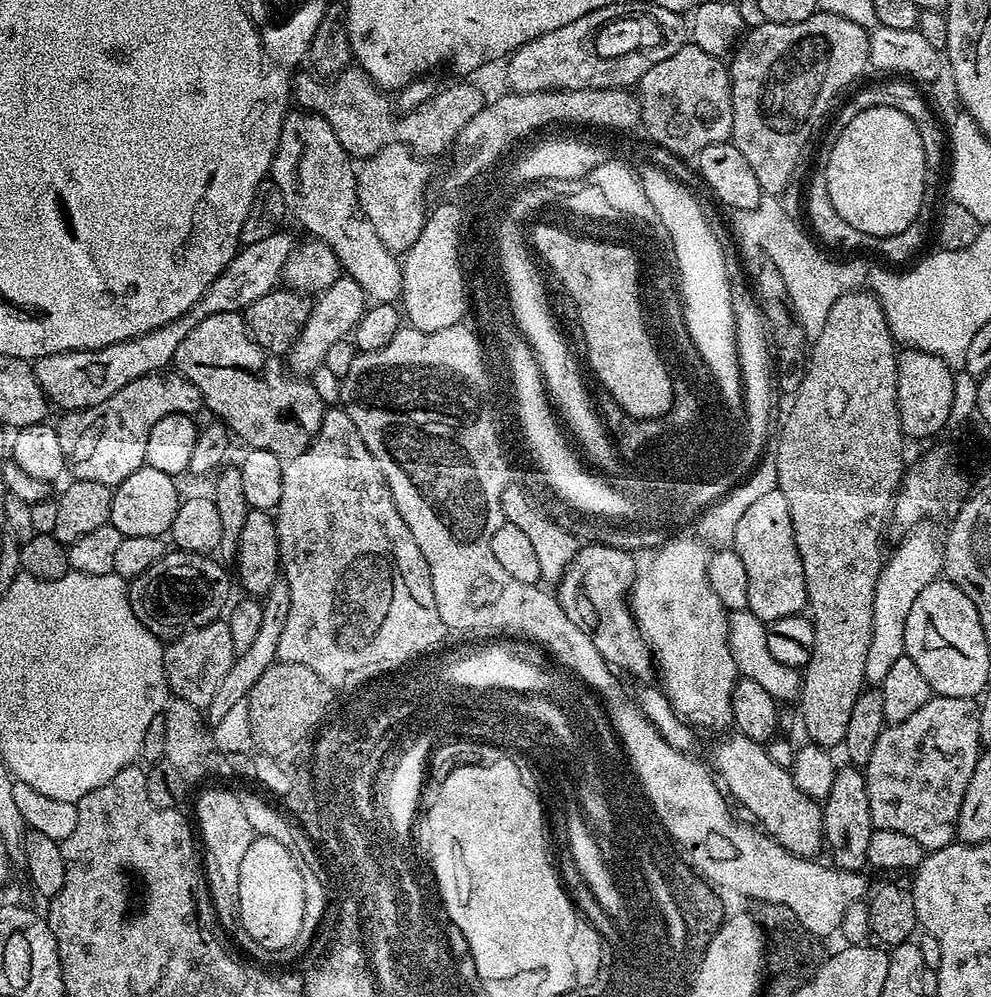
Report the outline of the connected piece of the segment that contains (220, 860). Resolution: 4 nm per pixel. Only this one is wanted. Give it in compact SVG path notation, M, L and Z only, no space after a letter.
M224 788L206 789L196 800L196 820L198 836L202 841L204 874L208 877L208 893L216 916L225 933L233 941L247 941L246 930L240 924L238 873L240 873L242 858L246 855L246 850L250 850L250 842L254 838L254 833L250 821L246 818L246 813L242 811L240 796L237 793L227 792Z

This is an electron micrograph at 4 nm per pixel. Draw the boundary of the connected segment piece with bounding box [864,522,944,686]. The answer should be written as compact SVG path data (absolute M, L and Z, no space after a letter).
M926 522L911 525L908 533L900 540L900 545L892 552L892 557L883 561L880 577L876 583L874 594L874 618L872 619L872 641L866 654L865 681L869 685L878 686L886 678L890 666L898 662L904 654L904 635L906 634L906 618L910 614L910 606L914 606L914 598L930 582L938 579L942 572L944 553L942 540L934 529Z

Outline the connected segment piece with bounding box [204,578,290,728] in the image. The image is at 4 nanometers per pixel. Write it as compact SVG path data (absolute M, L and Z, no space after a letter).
M281 578L276 580L274 586L270 586L270 590L262 597L262 626L258 630L257 637L254 638L254 646L239 653L233 660L226 678L222 678L218 691L214 693L214 702L210 702L210 706L204 710L209 727L213 728L221 723L223 717L237 702L247 700L250 690L254 690L254 682L258 682L258 678L266 674L270 665L277 663L278 642L282 638L282 630L286 630L288 615L290 615L290 586Z

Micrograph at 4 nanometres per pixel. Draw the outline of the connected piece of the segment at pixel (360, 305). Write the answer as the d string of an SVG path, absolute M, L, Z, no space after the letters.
M344 274L339 280L319 293L315 297L310 314L306 318L306 326L298 334L298 338L292 343L292 349L286 353L286 364L297 377L311 377L312 372L322 366L329 359L328 351L343 338L351 333L356 324L362 318L364 309L369 307L370 301L365 296L362 286L354 282L352 277Z

